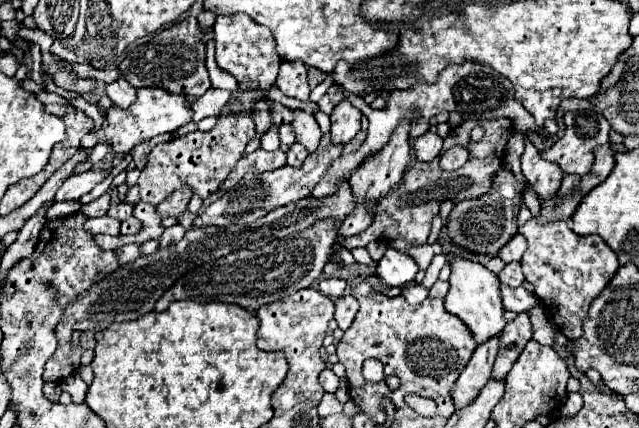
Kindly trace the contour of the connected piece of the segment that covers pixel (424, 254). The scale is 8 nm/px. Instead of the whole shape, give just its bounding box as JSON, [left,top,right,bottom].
[388,239,442,271]

